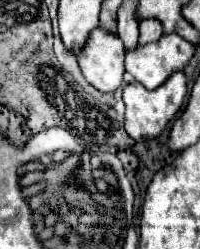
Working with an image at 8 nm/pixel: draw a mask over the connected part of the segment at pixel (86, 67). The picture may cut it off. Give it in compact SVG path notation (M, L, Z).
M95 28L77 56L83 76L101 92L115 92L125 74L125 48L115 32Z

